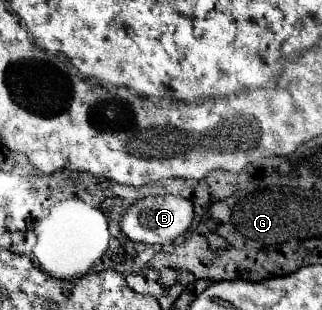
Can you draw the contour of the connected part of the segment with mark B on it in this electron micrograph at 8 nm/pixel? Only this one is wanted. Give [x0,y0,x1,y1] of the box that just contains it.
[120,195,192,245]

